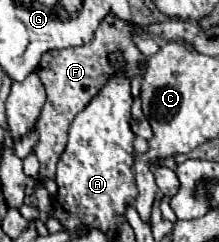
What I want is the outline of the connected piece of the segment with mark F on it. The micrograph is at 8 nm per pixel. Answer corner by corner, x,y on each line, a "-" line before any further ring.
105,16
103,22
99,24
99,28
95,30
91,42
87,42
83,46
51,50
51,52
43,54
43,58
39,62
39,76
47,90
47,102
37,120
39,144
35,148
35,156
41,164
37,184
45,184
45,180
55,180
55,166
67,146
67,130
69,130
71,122
91,102
95,92
99,92
99,88
103,86
103,80
107,80
107,72
111,72
111,64
109,64
107,56
113,50
125,52
125,64
127,64
129,76
133,76
137,72
137,62
145,60
145,56
135,48
133,40
131,40
133,30
135,28
131,24
125,24
123,20
119,20
115,16

